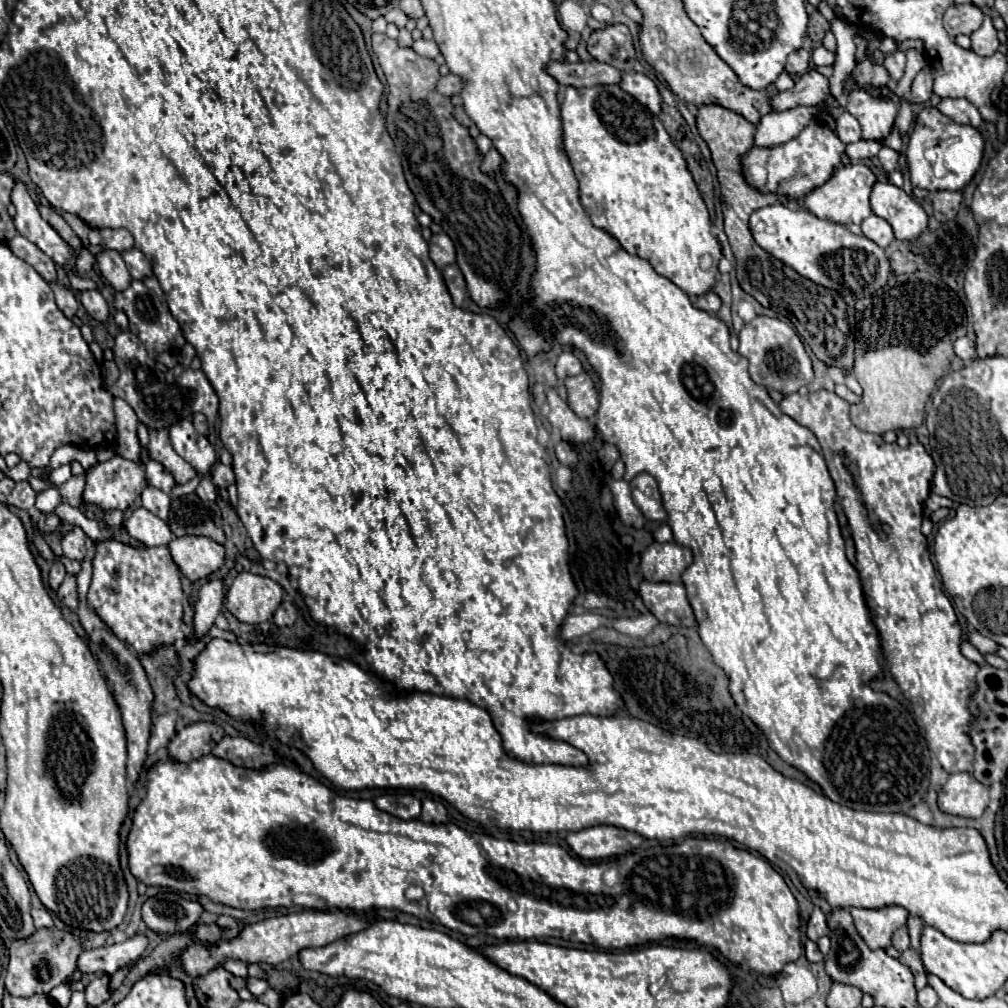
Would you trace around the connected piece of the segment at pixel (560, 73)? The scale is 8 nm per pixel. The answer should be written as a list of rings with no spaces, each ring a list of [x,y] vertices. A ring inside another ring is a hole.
[[[550,61],[546,67],[560,85],[570,87],[592,87],[592,85],[610,85],[622,81],[622,71],[600,61]]]

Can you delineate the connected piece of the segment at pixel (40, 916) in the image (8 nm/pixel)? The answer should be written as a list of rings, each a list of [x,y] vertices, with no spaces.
[[[32,909],[36,927],[52,927],[52,915],[46,909]]]

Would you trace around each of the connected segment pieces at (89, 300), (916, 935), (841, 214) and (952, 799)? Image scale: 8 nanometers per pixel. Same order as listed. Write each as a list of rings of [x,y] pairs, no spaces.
[[[82,291],[80,301],[84,305],[84,309],[96,319],[96,321],[104,321],[108,317],[108,305],[104,301],[104,297],[98,291]]]
[[[910,917],[906,923],[908,935],[910,935],[910,947],[916,951],[920,947],[920,931],[924,927],[924,921],[920,917]]]
[[[848,163],[848,165],[840,167],[840,169],[836,169],[832,173],[832,177],[824,185],[820,185],[812,193],[808,193],[806,209],[810,213],[814,213],[816,217],[828,219],[828,221],[834,221],[834,223],[842,223],[842,225],[862,223],[872,213],[868,197],[872,193],[874,183],[876,183],[876,177],[874,177],[874,173],[866,165]]]
[[[954,773],[938,795],[938,807],[944,813],[960,817],[980,817],[990,801],[990,787],[978,783],[970,773]]]

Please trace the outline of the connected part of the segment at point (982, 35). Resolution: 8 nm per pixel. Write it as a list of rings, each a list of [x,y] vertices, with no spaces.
[[[984,17],[982,27],[978,31],[974,31],[970,35],[970,39],[972,39],[972,51],[982,55],[982,57],[994,55],[998,51],[998,47],[1000,47],[998,37],[996,37],[996,29],[994,29],[990,17]]]

